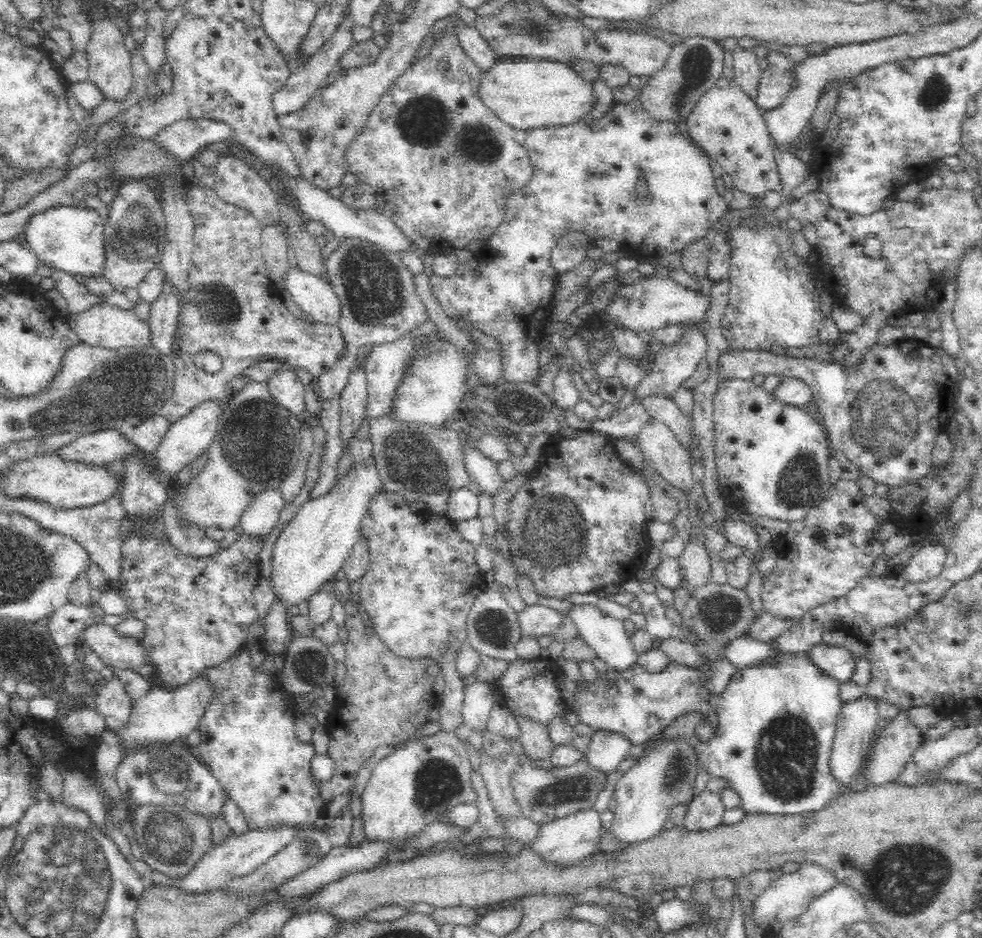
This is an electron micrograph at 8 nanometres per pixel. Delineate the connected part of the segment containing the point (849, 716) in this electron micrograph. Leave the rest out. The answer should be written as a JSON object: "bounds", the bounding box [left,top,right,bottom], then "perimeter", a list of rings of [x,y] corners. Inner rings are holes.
{"bounds":[830,694,880,791],"perimeter":[[[864,694],[851,700],[841,708],[837,720],[834,748],[832,748],[832,766],[830,767],[832,767],[837,780],[844,783],[846,791],[853,789],[852,784],[854,784],[859,766],[863,758],[868,754],[869,747],[872,746],[874,739],[878,736],[878,720],[880,718],[878,701]]]}

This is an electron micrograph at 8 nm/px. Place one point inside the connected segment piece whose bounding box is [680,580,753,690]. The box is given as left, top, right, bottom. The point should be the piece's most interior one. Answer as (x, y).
(715, 614)

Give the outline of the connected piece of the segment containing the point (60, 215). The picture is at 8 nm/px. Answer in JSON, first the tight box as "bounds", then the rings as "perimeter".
{"bounds":[21,203,104,276],"perimeter":[[[74,203],[34,209],[21,226],[26,234],[26,245],[39,264],[84,276],[99,273],[102,268],[104,229],[101,214],[92,209],[80,209]]]}

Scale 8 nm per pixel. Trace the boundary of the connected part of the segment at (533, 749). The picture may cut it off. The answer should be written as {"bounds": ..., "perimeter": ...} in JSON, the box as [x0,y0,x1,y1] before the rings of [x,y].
{"bounds":[516,716,555,760],"perimeter":[[[516,716],[520,731],[520,743],[524,746],[526,758],[533,760],[549,760],[554,752],[555,745],[550,740],[546,727],[530,722],[521,716]]]}

